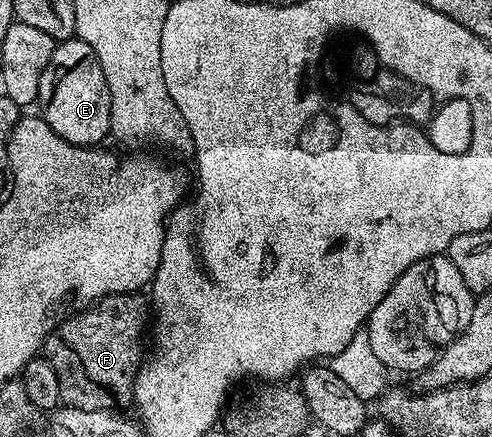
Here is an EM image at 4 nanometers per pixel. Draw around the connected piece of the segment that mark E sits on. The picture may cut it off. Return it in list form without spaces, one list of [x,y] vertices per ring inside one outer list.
[[[74,37],[58,42],[51,61],[47,61],[47,69],[43,69],[43,77],[39,77],[37,103],[41,107],[40,118],[71,145],[97,147],[110,138],[111,93],[99,57],[95,57],[95,49],[87,41]]]

